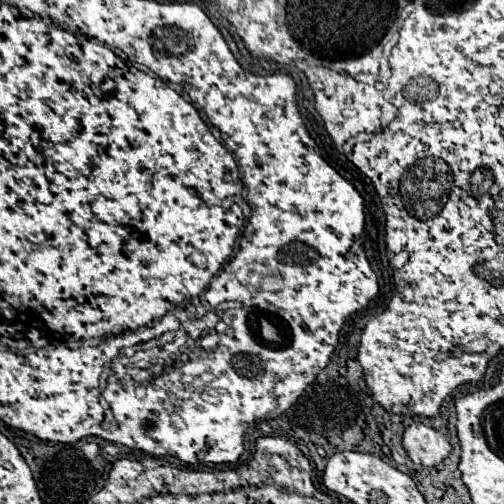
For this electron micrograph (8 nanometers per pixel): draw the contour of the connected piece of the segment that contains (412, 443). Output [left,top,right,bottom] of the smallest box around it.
[404,422,452,466]

